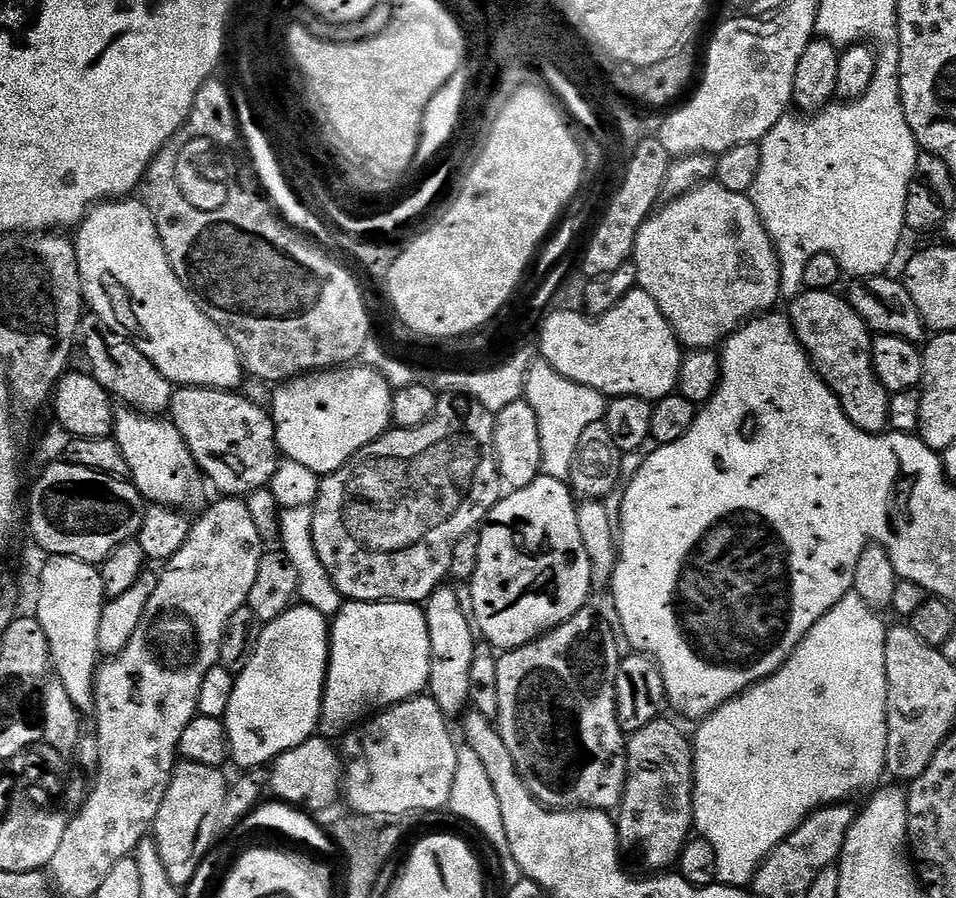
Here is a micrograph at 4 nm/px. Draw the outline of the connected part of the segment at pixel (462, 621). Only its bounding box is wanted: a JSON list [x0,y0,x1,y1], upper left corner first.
[424,586,478,718]

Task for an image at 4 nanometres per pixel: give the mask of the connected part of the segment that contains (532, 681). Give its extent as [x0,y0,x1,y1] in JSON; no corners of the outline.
[494,610,628,810]

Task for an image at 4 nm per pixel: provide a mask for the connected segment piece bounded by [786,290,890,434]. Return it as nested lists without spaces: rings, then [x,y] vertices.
[[[801,291],[800,295],[791,301],[792,309],[786,312],[793,330],[796,332],[798,342],[804,348],[804,353],[811,360],[817,374],[828,383],[828,389],[840,400],[842,410],[854,426],[863,432],[880,434],[888,428],[888,398],[890,393],[882,386],[882,382],[876,376],[872,365],[873,333],[869,332],[866,322],[858,318],[858,314],[843,295],[836,296],[835,291],[809,292]]]

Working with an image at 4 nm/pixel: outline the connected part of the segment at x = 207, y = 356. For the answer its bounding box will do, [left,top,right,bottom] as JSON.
[74,198,245,390]

